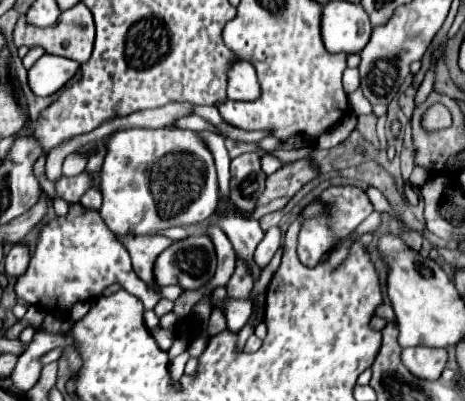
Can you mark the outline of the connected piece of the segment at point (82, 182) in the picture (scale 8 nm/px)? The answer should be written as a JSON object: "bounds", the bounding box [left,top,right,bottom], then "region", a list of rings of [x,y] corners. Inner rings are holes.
{"bounds":[55,171,93,203],"region":[[[85,171],[81,175],[75,175],[75,177],[65,177],[61,175],[57,181],[55,181],[55,191],[61,199],[65,199],[67,203],[77,203],[81,199],[81,195],[93,187],[93,173]]]}

